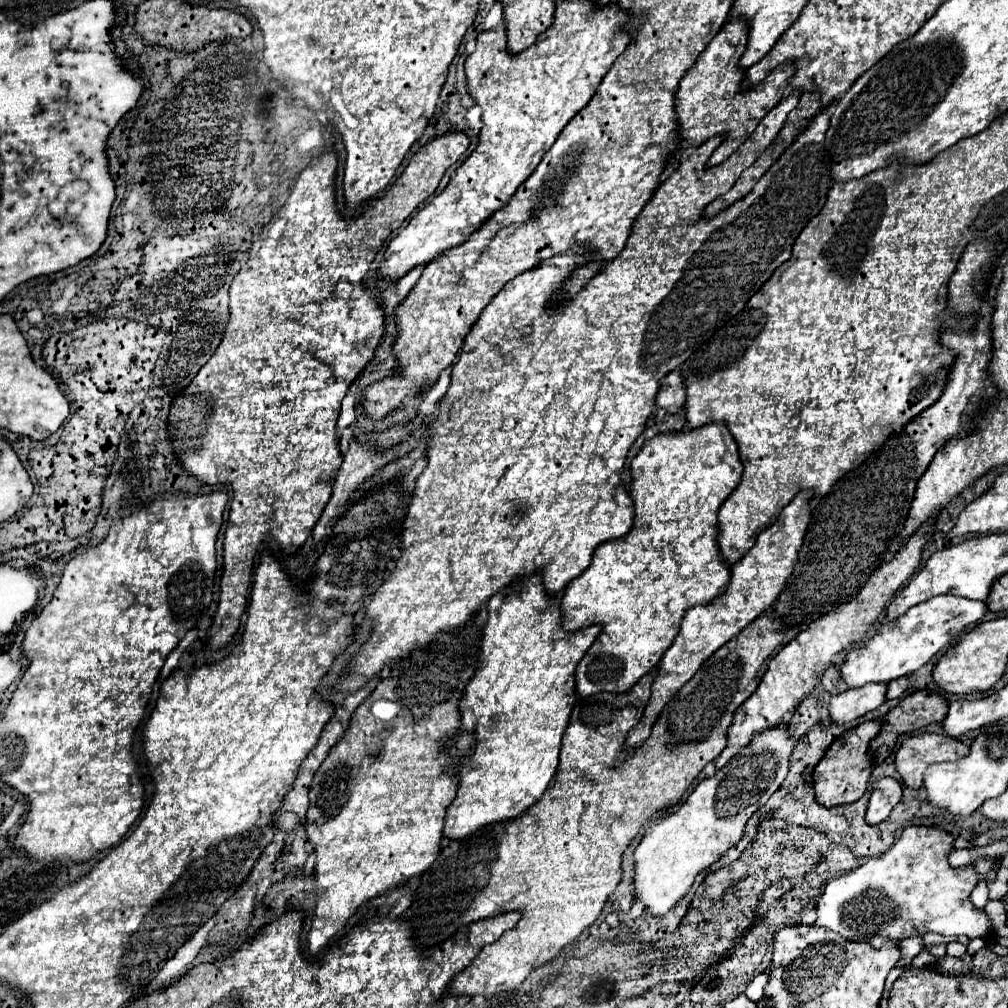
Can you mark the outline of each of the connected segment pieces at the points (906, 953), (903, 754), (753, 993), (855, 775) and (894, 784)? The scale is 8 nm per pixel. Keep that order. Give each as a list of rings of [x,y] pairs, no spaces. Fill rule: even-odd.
[[[917,935],[913,939],[903,939],[903,941],[899,941],[899,947],[901,947],[901,959],[899,959],[897,967],[907,967],[907,965],[911,965],[913,957],[917,957],[923,951],[923,937]]]
[[[921,733],[915,737],[907,737],[895,759],[895,767],[903,777],[905,787],[919,789],[923,785],[923,771],[931,763],[939,761],[957,761],[967,757],[969,745],[959,739],[937,735],[937,733]]]
[[[767,973],[757,975],[757,977],[749,983],[749,987],[745,989],[745,995],[747,995],[751,1001],[757,1003],[757,1001],[763,997],[763,987],[765,987],[765,983],[767,983]]]
[[[865,721],[859,727],[853,727],[839,735],[833,745],[827,749],[823,759],[817,763],[813,771],[813,787],[817,801],[825,807],[835,807],[843,803],[851,803],[861,799],[861,795],[867,791],[867,783],[873,771],[873,759],[869,755],[869,741],[881,731],[879,721]]]
[[[891,777],[879,779],[879,783],[871,791],[871,799],[867,805],[867,823],[877,825],[885,821],[891,809],[901,801],[901,785]]]

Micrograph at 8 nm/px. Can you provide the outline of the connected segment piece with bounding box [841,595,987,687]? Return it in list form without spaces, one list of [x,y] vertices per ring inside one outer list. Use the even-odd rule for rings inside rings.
[[[937,595],[931,601],[911,607],[905,615],[885,623],[865,645],[849,651],[841,675],[849,687],[861,687],[871,681],[893,681],[903,675],[911,675],[921,669],[931,657],[957,639],[965,627],[977,623],[987,613],[983,601],[971,601],[955,595]]]

